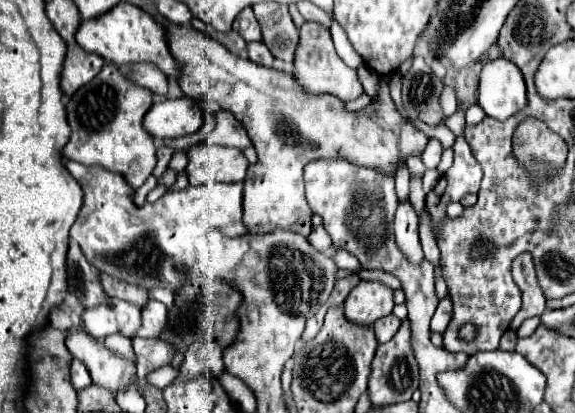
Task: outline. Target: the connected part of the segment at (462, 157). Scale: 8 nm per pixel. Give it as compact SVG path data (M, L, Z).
M459 137L453 145L455 159L453 159L451 169L445 175L441 175L437 187L433 187L433 191L427 195L427 201L425 201L425 209L431 215L435 233L437 233L439 221L443 221L445 217L445 205L449 201L459 201L463 195L475 193L477 189L480 189L483 170L475 161L471 147L461 141L465 139Z

